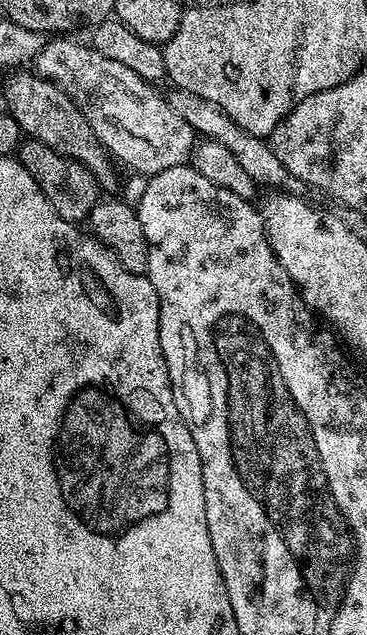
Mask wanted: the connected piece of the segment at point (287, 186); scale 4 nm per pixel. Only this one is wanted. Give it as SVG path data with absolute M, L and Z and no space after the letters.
M177 89L171 90L171 92L169 92L168 98L172 109L176 109L176 113L180 113L180 117L184 117L184 121L188 121L188 125L192 125L192 129L199 136L212 141L220 141L220 145L224 145L224 149L232 149L236 161L240 161L244 173L248 173L248 177L252 177L255 185L264 183L270 187L268 189L277 189L282 193L298 193L303 190L304 184L292 173L288 173L288 169L284 165L280 165L280 157L276 157L276 153L265 138L240 129L240 125L236 125L236 121L227 117L219 107L204 101L200 97Z

